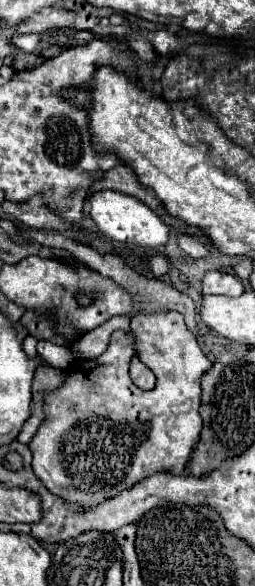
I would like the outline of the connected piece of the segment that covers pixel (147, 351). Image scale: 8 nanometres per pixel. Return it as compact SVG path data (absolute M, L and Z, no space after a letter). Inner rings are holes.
M157 312L157 314L135 314L131 318L131 330L129 332L123 332L123 330L115 330L111 334L111 342L109 342L109 348L95 360L79 360L75 368L69 370L69 376L65 380L65 384L61 388L57 388L55 392L47 392L47 398L45 398L45 414L47 418L43 420L39 432L35 434L35 438L31 440L29 448L33 452L33 472L35 476L49 488L49 492L57 494L59 498L63 498L65 502L73 502L75 506L83 508L83 510L91 510L95 508L97 504L101 504L103 500L107 498L113 498L117 496L119 492L127 490L127 488L133 488L133 484L137 484L139 480L145 480L153 474L159 474L159 472L171 472L171 474L183 474L185 470L185 464L189 460L189 454L191 454L191 448L197 444L199 440L199 432L203 428L203 422L201 422L201 416L199 416L199 400L201 400L201 376L205 370L211 368L211 360L203 354L201 346L197 344L197 338L195 334L185 326L183 322L183 316L179 312ZM133 356L139 356L139 360L153 370L153 374L157 376L157 384L153 390L141 390L137 388L131 378L129 378L129 364L131 364L131 358Z

